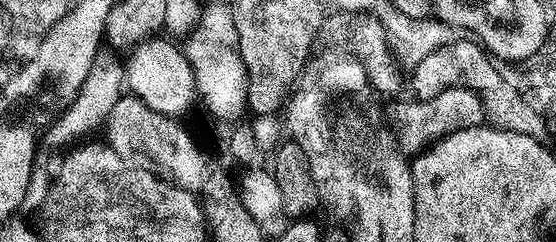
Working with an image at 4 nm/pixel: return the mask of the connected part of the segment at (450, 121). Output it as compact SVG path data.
M452 87L439 93L431 100L412 101L413 103L393 103L387 107L387 123L391 128L402 155L416 157L433 146L438 139L462 131L468 127L480 127L486 122L481 99L465 87Z

